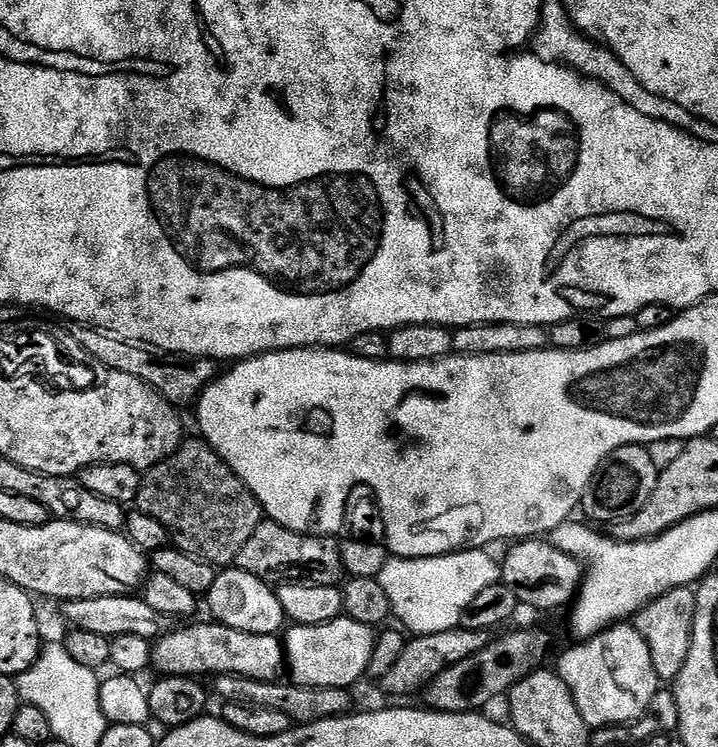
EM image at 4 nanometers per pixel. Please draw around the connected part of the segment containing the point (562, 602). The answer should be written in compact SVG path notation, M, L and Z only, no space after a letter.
M525 538L515 541L512 548L505 556L502 556L502 580L503 583L509 584L516 592L516 597L520 600L521 605L529 604L532 608L537 608L540 612L552 612L555 608L564 608L577 599L581 583L586 575L576 557L566 554L559 546L549 542L544 538Z

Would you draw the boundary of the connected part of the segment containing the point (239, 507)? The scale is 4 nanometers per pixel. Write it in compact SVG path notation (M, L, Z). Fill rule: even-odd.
M187 439L174 455L147 469L135 505L165 526L173 547L225 568L235 563L241 547L261 524L263 508L207 441L195 439Z

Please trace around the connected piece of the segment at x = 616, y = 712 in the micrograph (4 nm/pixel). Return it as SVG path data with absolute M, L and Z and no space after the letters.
M621 622L607 628L589 640L576 642L573 648L568 648L561 654L558 671L562 682L570 686L570 692L574 694L574 700L578 702L578 708L582 710L582 718L586 718L588 727L593 730L623 726L647 716L655 705L657 692L662 688L662 682L654 668L650 646L646 646L646 638L642 638L642 634L638 634L636 627L628 622Z

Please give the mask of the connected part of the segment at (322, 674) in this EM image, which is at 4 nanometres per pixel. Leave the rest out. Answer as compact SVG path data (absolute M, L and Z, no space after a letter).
M341 618L318 626L297 624L289 627L287 634L288 640L286 636L283 645L291 683L315 688L334 686L351 689L365 679L370 666L370 654L374 654L377 633L362 622Z

